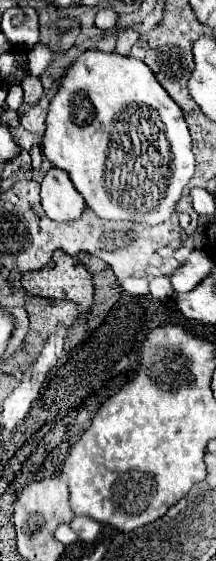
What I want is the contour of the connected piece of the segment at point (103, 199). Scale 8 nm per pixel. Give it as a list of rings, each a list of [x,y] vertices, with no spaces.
[[[84,50],[64,70],[60,88],[50,100],[42,150],[52,166],[70,174],[72,184],[96,216],[140,224],[168,220],[194,174],[194,154],[190,148],[192,140],[182,110],[144,62],[102,50]]]

